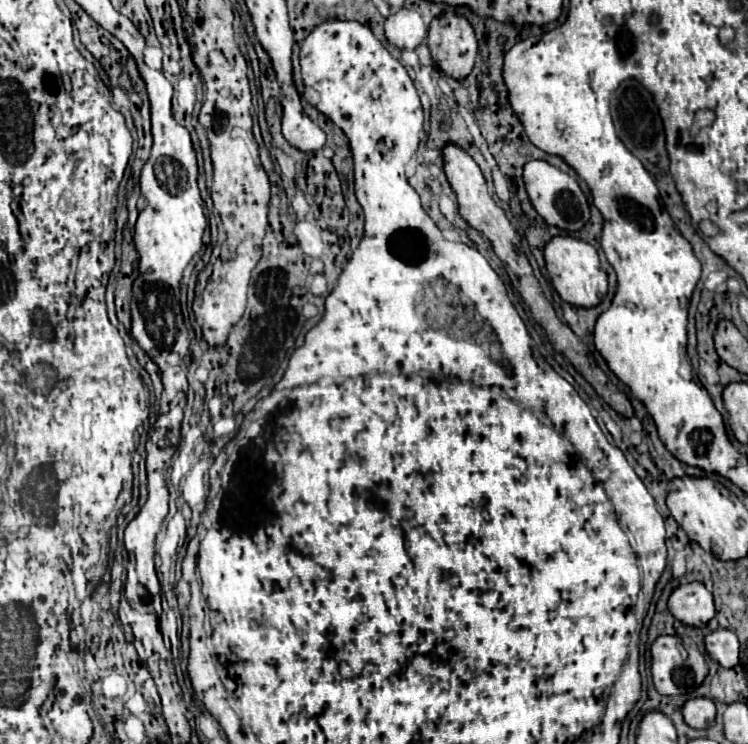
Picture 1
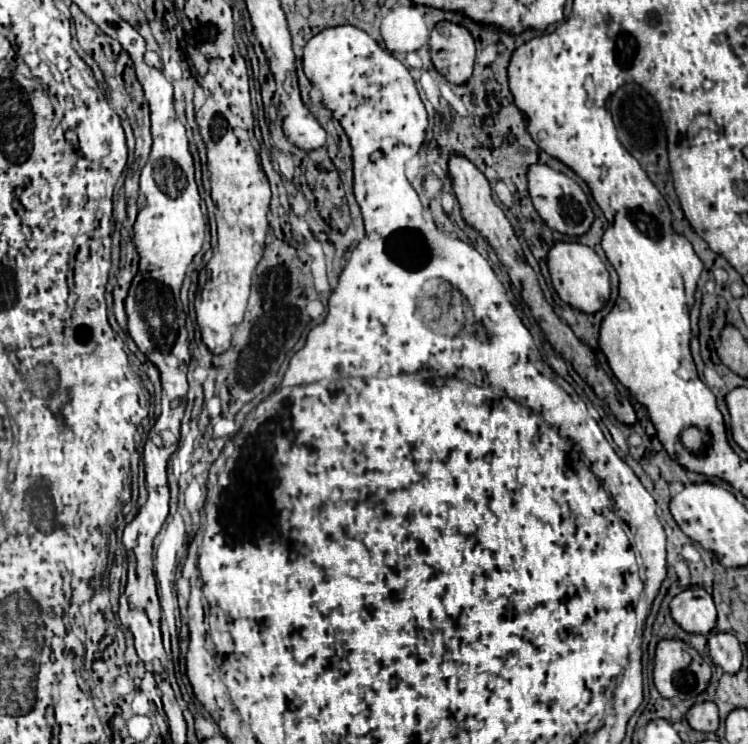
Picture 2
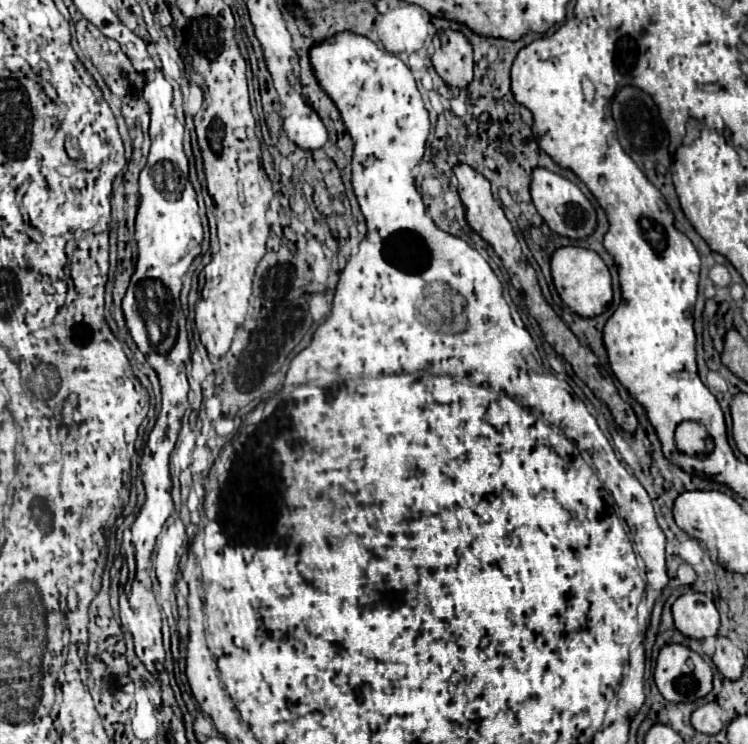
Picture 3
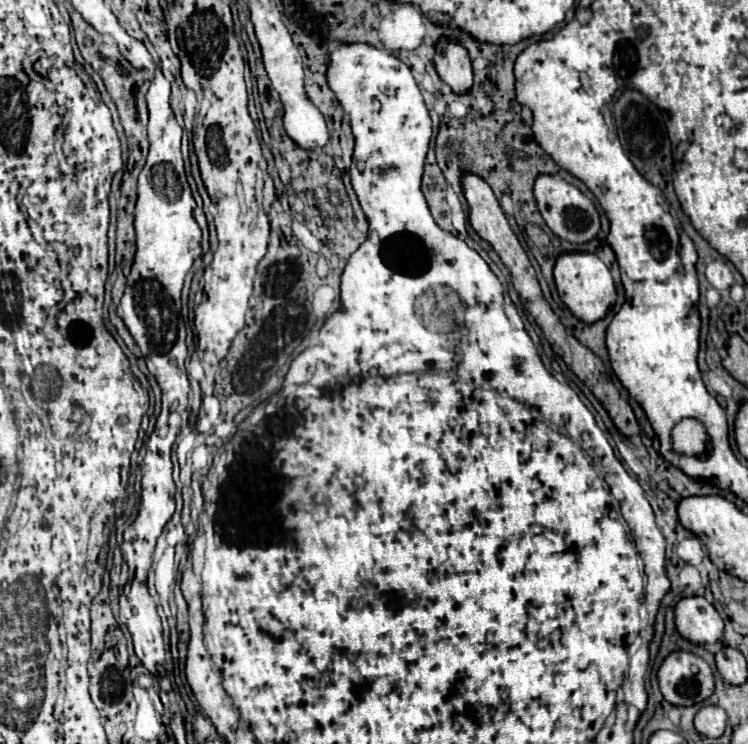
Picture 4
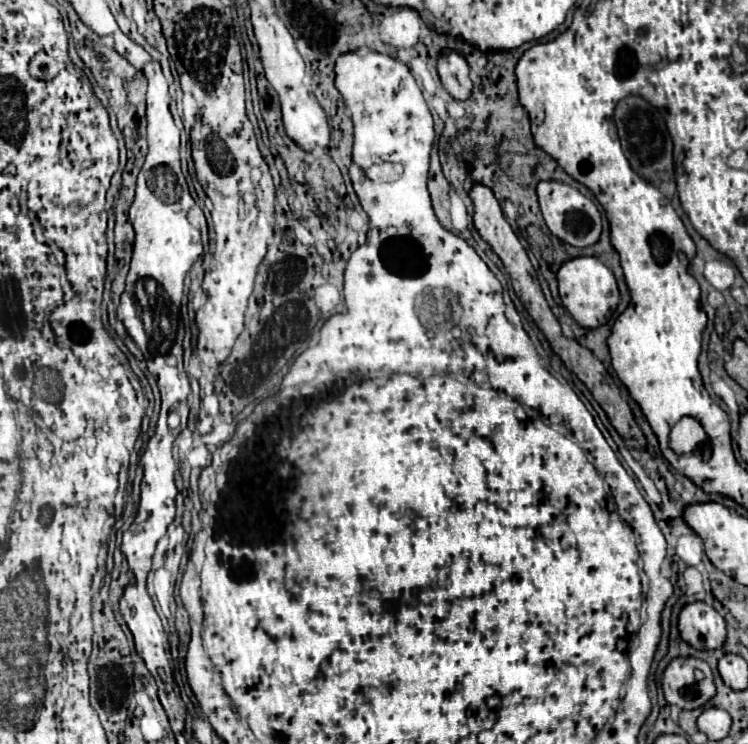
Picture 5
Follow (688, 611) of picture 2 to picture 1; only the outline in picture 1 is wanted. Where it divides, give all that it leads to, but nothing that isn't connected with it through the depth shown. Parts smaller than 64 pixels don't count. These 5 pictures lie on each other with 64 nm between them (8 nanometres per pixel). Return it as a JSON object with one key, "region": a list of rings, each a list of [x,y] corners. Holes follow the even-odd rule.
{"region":[[[702,582],[678,586],[668,600],[668,608],[676,620],[694,628],[706,626],[716,614],[712,594],[704,588]]]}

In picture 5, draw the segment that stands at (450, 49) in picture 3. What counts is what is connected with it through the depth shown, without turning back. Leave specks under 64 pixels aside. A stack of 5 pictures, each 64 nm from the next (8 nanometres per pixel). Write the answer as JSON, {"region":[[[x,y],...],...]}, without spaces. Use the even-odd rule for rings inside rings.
{"region":[[[442,50],[438,58],[438,76],[448,90],[448,94],[456,100],[468,100],[472,92],[472,80],[468,74],[468,62],[462,54],[454,50]]]}

